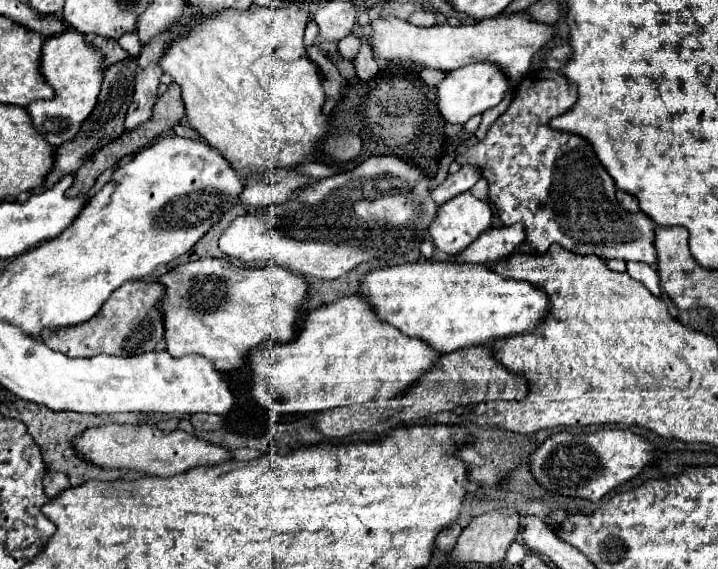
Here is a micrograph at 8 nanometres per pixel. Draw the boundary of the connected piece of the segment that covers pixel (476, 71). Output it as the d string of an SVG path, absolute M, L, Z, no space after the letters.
M488 62L468 64L464 68L458 68L458 70L448 72L446 78L438 84L438 88L436 88L438 114L442 116L444 122L450 122L450 124L466 124L472 116L482 114L488 108L496 106L504 98L504 94L506 94L508 88L510 88L508 78L494 64L488 64Z

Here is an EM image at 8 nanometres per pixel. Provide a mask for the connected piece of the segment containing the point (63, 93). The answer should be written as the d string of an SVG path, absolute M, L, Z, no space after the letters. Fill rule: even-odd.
M66 30L64 34L52 36L44 42L40 54L40 74L54 90L54 98L34 100L32 104L28 104L26 112L38 134L52 146L60 146L62 142L72 140L78 134L80 124L94 110L104 78L100 62L102 56L86 42L86 36L78 30Z

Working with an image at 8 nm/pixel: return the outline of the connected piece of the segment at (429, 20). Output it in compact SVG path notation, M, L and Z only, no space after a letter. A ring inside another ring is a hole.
M412 12L408 22L416 24L416 26L432 26L432 24L436 24L436 18L430 12Z

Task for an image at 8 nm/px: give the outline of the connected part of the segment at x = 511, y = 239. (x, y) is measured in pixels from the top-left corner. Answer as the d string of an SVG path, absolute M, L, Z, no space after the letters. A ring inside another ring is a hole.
M502 226L482 232L464 252L460 252L454 262L480 262L494 264L510 256L518 244L524 242L524 226Z

